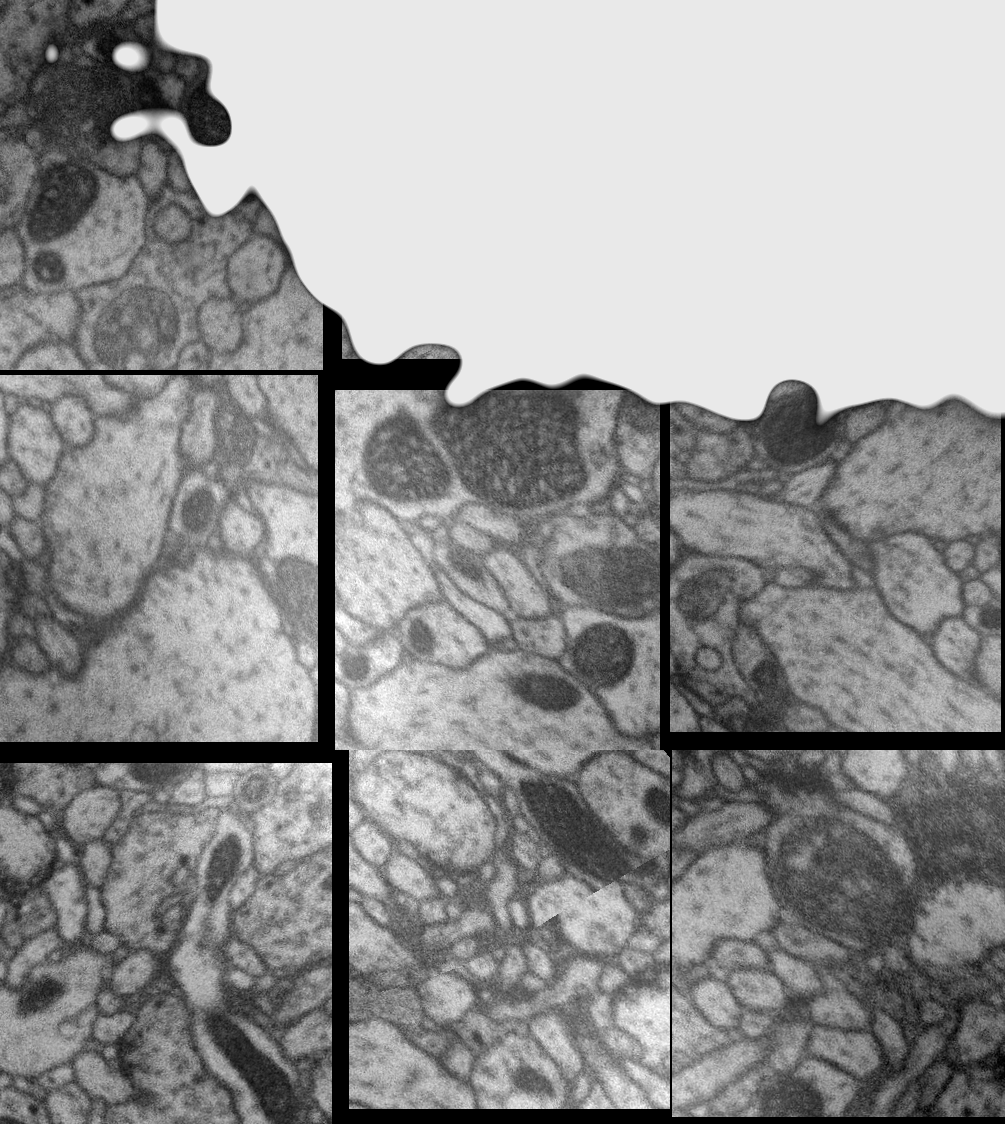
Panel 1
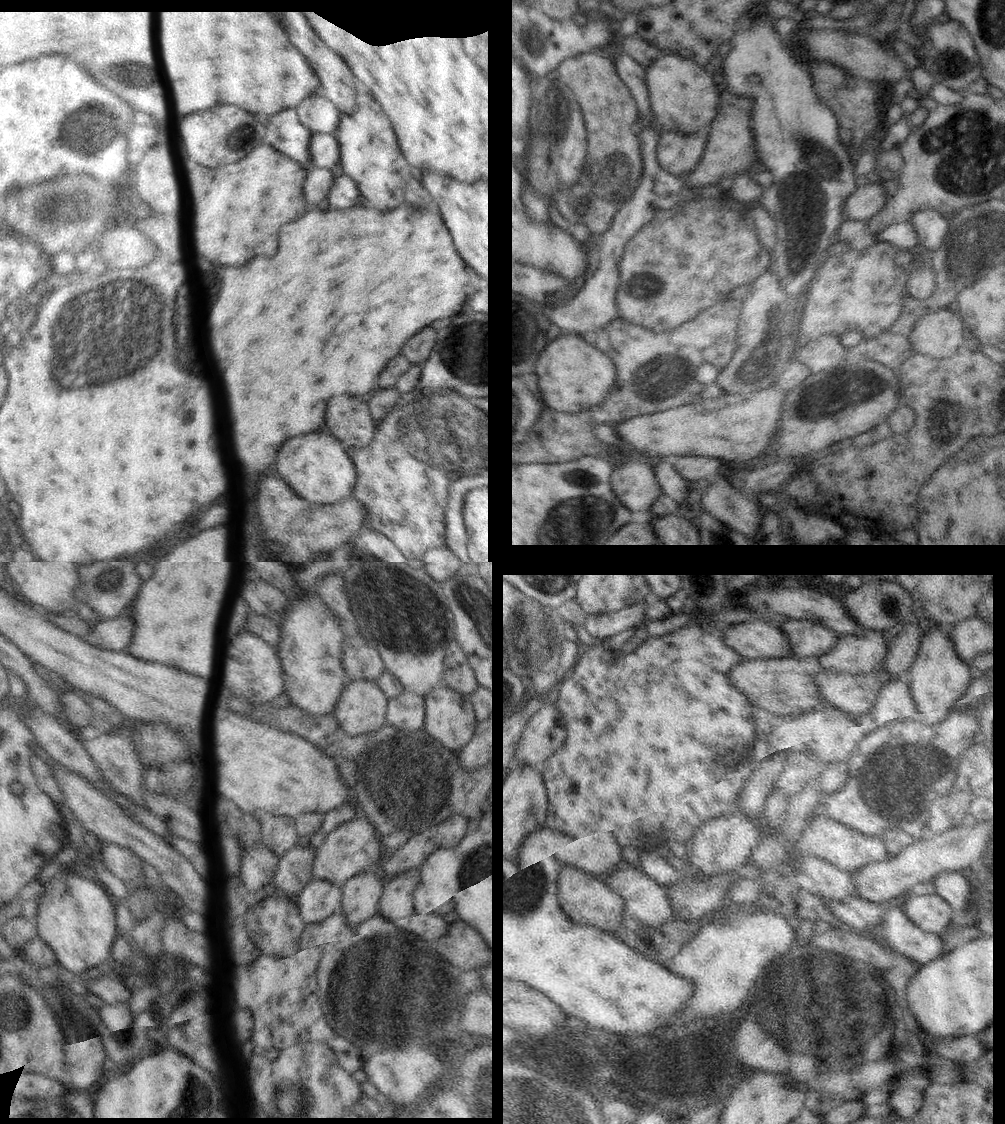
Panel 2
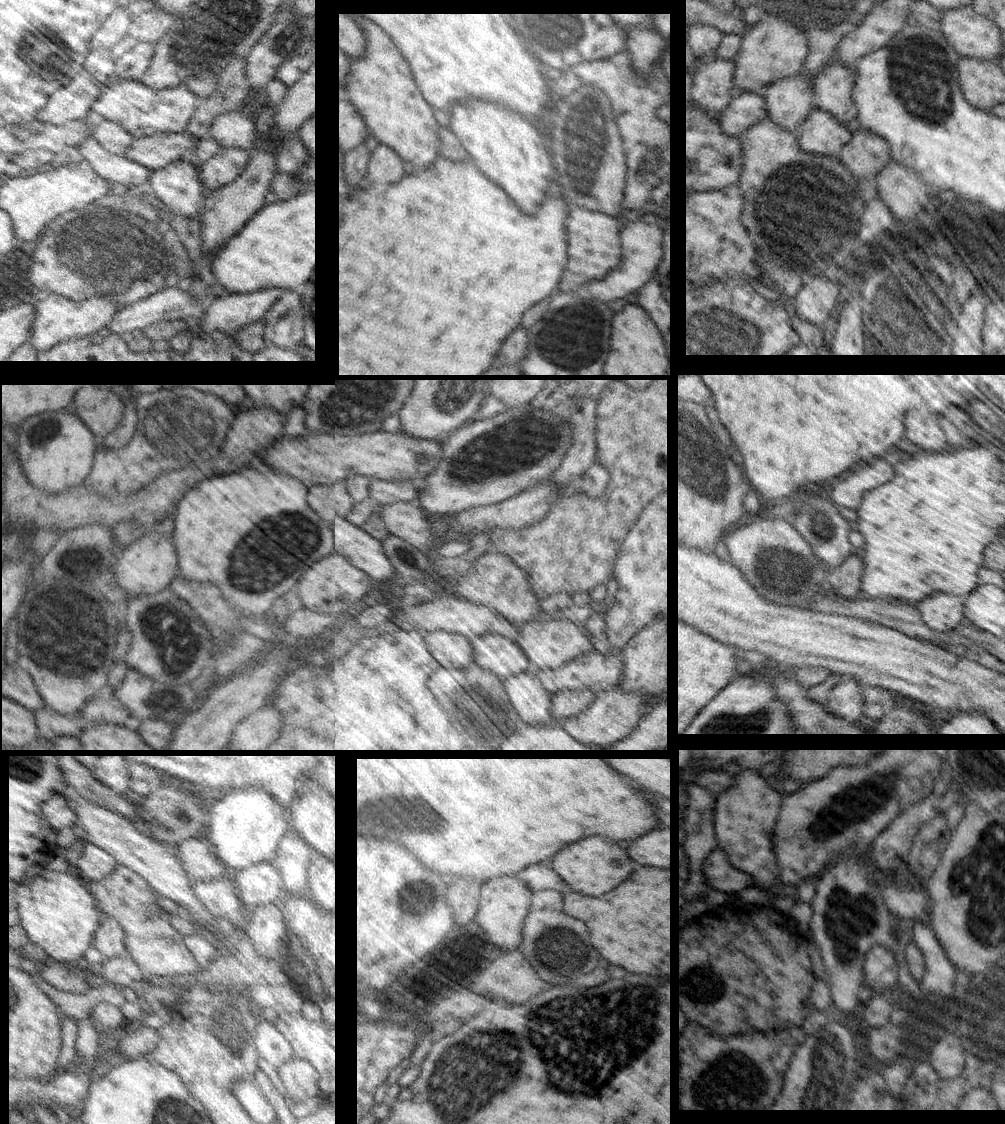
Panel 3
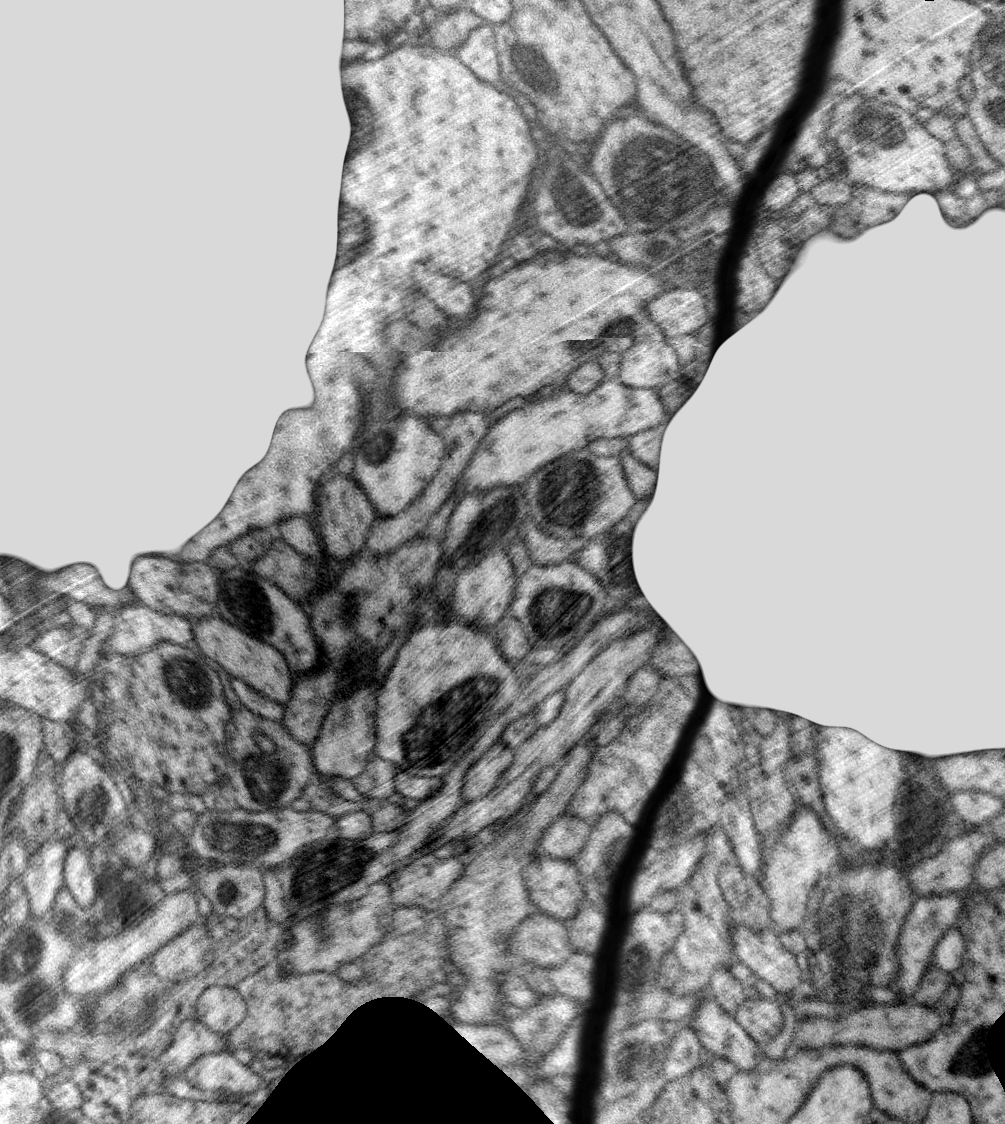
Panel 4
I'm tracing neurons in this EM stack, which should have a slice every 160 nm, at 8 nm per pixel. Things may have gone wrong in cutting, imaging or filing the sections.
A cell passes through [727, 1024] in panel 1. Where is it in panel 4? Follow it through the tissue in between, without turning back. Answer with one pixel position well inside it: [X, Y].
[727, 991]

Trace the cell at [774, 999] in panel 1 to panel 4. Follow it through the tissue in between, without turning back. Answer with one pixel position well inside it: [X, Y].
[761, 1020]

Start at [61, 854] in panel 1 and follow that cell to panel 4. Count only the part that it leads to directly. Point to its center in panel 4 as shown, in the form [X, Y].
[78, 874]

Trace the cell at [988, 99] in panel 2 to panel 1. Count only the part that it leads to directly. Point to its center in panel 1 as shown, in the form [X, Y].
[45, 1022]

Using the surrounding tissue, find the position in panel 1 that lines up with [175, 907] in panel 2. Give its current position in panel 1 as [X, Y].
[479, 938]

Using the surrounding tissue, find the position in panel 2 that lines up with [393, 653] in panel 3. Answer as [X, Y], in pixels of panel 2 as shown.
[667, 651]

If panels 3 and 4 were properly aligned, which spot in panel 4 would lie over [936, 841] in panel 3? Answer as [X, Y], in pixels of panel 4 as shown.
[13, 892]

